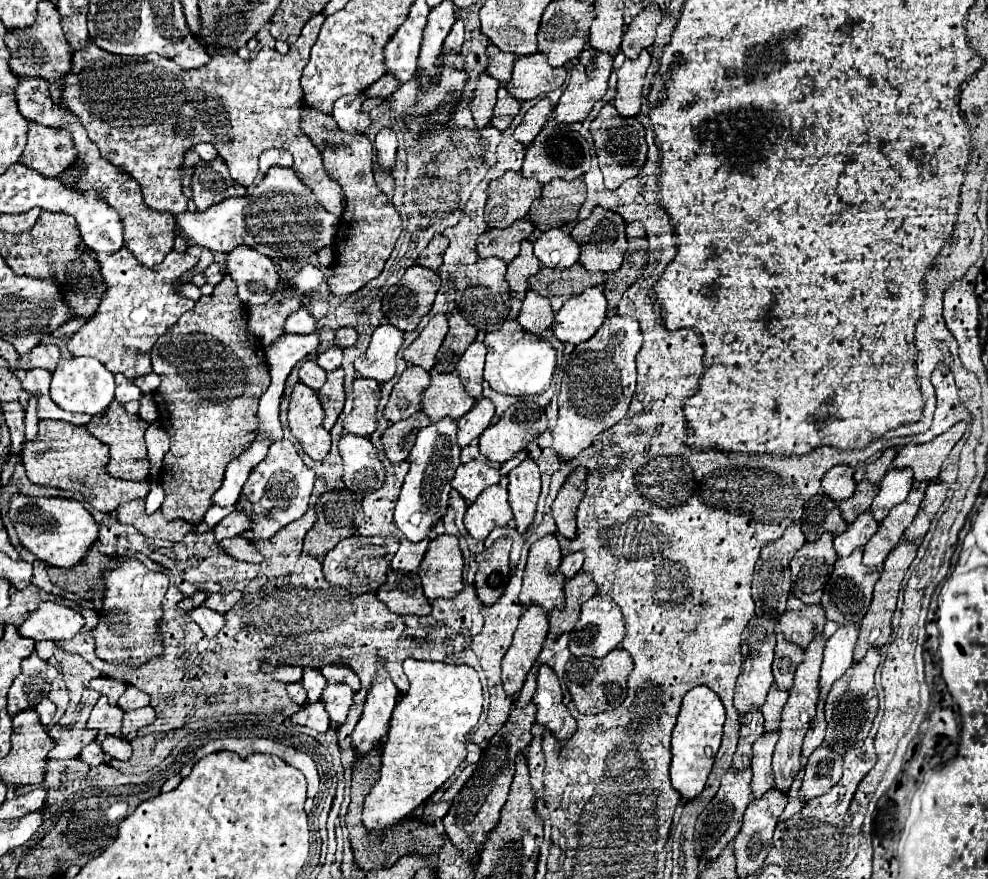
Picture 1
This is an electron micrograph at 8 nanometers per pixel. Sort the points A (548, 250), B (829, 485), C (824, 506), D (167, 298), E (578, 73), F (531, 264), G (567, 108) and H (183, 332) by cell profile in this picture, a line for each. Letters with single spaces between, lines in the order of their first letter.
A
B
C
D
E G
F
H

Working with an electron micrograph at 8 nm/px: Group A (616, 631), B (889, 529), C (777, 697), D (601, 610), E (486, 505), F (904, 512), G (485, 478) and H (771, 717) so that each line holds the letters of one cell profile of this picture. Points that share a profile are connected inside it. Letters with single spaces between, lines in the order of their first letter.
A D
B F
C H
E
G

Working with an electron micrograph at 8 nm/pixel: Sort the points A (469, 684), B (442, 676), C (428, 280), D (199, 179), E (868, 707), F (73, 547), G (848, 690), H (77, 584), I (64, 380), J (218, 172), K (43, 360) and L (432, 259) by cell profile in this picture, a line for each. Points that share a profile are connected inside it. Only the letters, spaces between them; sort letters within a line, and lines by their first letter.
A B
C
D J
E G
F
H
I
K
L

